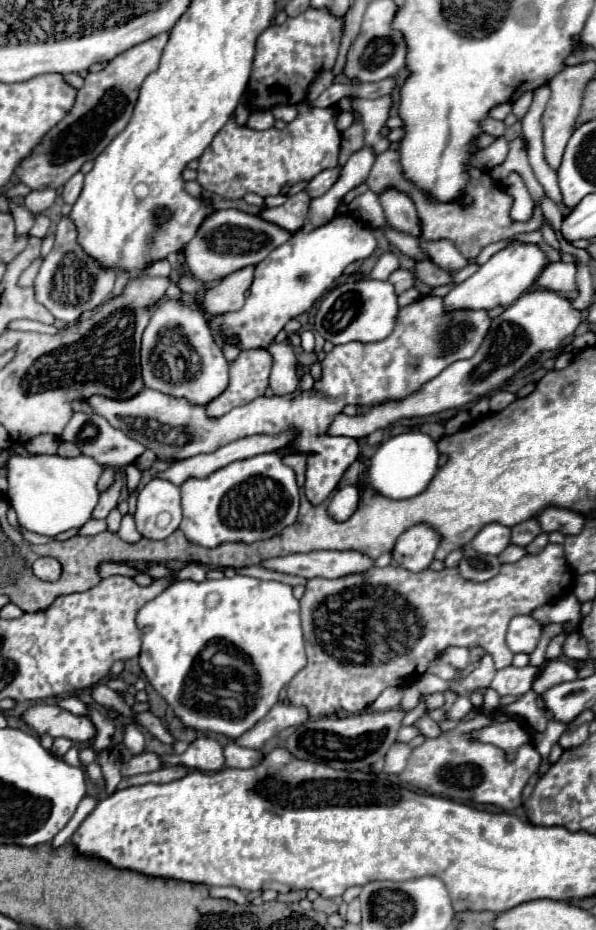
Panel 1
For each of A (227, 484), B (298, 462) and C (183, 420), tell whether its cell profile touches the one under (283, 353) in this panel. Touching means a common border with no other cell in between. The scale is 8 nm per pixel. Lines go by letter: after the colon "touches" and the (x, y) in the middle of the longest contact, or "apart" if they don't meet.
A: apart
B: apart
C: touches (286, 394)

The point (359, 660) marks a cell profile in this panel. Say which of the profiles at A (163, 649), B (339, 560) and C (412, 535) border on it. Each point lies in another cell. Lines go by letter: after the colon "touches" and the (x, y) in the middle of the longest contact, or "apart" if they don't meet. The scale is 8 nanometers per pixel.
A: touches (304, 645)
B: touches (341, 576)
C: touches (408, 569)

